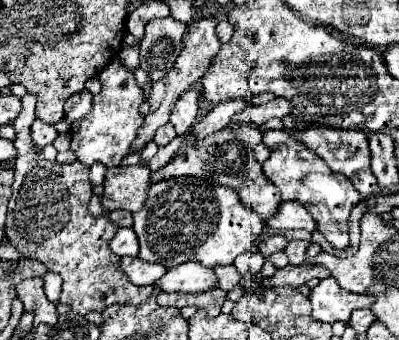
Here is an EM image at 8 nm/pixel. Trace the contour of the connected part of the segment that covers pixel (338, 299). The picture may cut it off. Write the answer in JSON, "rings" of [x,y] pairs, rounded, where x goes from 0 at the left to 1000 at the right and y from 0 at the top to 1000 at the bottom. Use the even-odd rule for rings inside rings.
{"rings":[[[835,815],[805,821],[805,832],[774,862],[784,932],[810,950],[840,950],[840,944],[875,944],[880,915],[930,903],[940,885],[930,868],[890,868],[875,856],[860,856],[850,832]]]}

